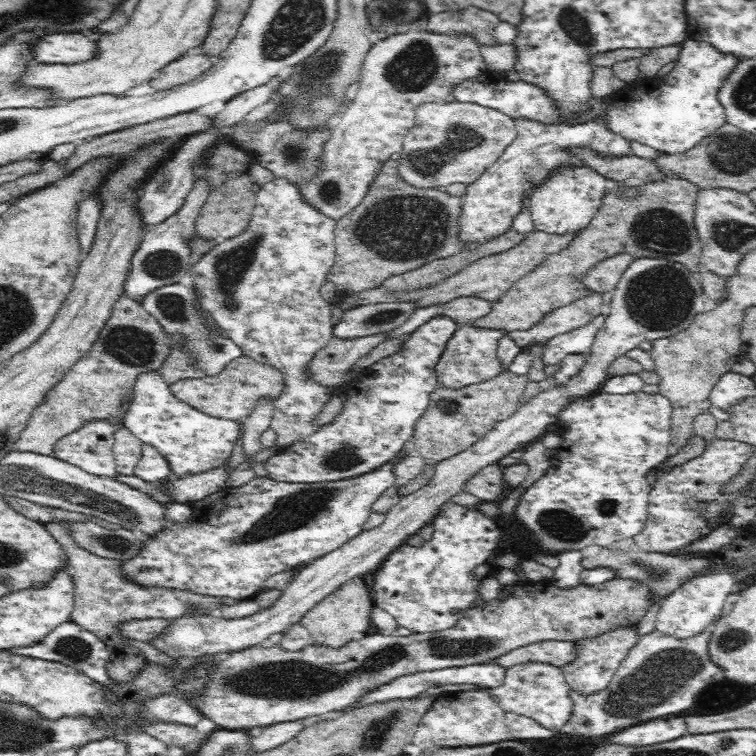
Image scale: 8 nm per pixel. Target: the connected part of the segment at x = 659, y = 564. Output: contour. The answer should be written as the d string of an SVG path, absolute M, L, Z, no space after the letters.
M603 548L596 556L583 557L580 560L583 570L594 570L596 568L608 568L616 574L616 578L632 580L646 586L650 591L650 604L646 608L645 616L637 623L637 630L640 635L650 634L655 630L655 618L660 603L672 592L678 590L680 586L686 584L703 574L711 567L713 560L704 555L667 555L651 552L634 552L632 550L608 549Z

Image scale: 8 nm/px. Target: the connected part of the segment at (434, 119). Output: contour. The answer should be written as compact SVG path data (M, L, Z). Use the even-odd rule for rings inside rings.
M428 102L414 108L414 126L402 138L396 172L418 189L444 190L453 182L472 184L517 136L514 119L495 108L472 102Z

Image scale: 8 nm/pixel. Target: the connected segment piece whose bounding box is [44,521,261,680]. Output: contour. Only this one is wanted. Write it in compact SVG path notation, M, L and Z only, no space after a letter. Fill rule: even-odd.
M57 521L44 524L48 534L52 535L60 547L64 549L64 556L71 568L71 574L75 582L74 608L71 614L72 622L78 624L84 630L94 633L103 640L111 651L111 660L107 664L107 673L115 680L130 680L134 678L136 670L144 666L146 660L142 651L138 651L136 643L130 639L118 635L114 626L124 620L140 620L140 618L156 618L169 620L178 618L182 614L215 614L219 613L224 618L244 618L260 610L260 605L252 598L240 599L232 604L222 605L218 603L220 597L198 595L188 591L174 589L162 589L137 586L131 584L121 576L120 561L116 559L102 558L96 556L78 546L72 539L66 527L62 527ZM186 604L199 604L198 610L188 610Z

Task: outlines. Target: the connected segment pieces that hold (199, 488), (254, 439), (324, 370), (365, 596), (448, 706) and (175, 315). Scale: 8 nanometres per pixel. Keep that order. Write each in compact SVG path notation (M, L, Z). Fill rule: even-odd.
M224 463L202 474L190 474L180 477L176 482L170 482L169 494L174 497L176 503L190 504L192 501L206 498L208 494L218 492L225 486L228 478L230 478L230 473L228 474L226 463Z
M262 396L247 417L242 418L242 449L246 456L254 456L265 449L275 448L276 434L271 429L276 398Z
M378 332L360 338L338 338L333 336L330 342L315 354L309 372L324 386L342 386L342 376L346 374L365 354L375 349L381 342L391 338L391 332Z
M357 577L334 590L316 603L302 616L301 623L310 631L313 642L324 646L344 646L356 634L367 634L373 630L371 610L373 599L363 577Z
M470 686L462 692L442 694L428 708L424 717L418 722L413 733L412 743L422 750L430 746L444 748L481 747L512 738L506 727L505 710L498 706L497 700L489 693L486 686Z
M174 283L154 289L143 298L141 305L172 337L171 348L178 347L188 354L190 365L203 372L203 376L219 375L229 362L243 355L242 349L232 339L218 332L212 320L203 314L191 287Z

